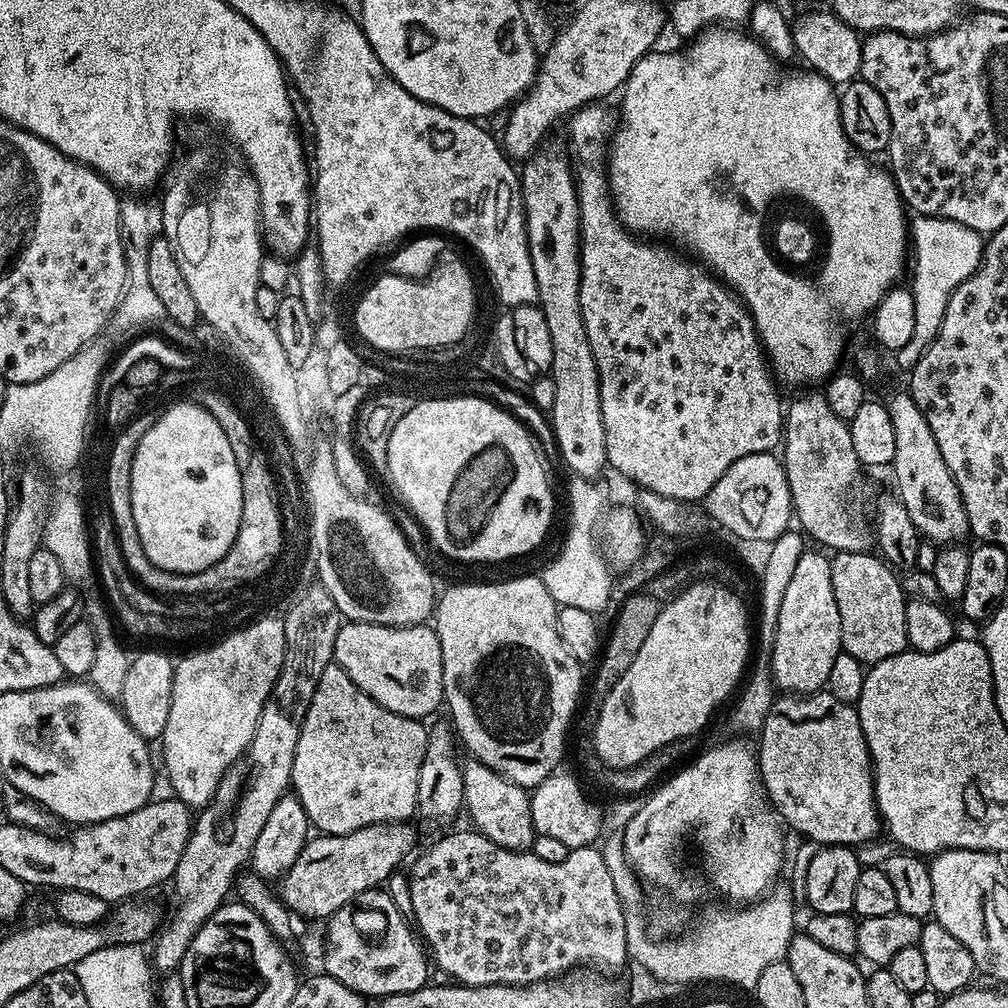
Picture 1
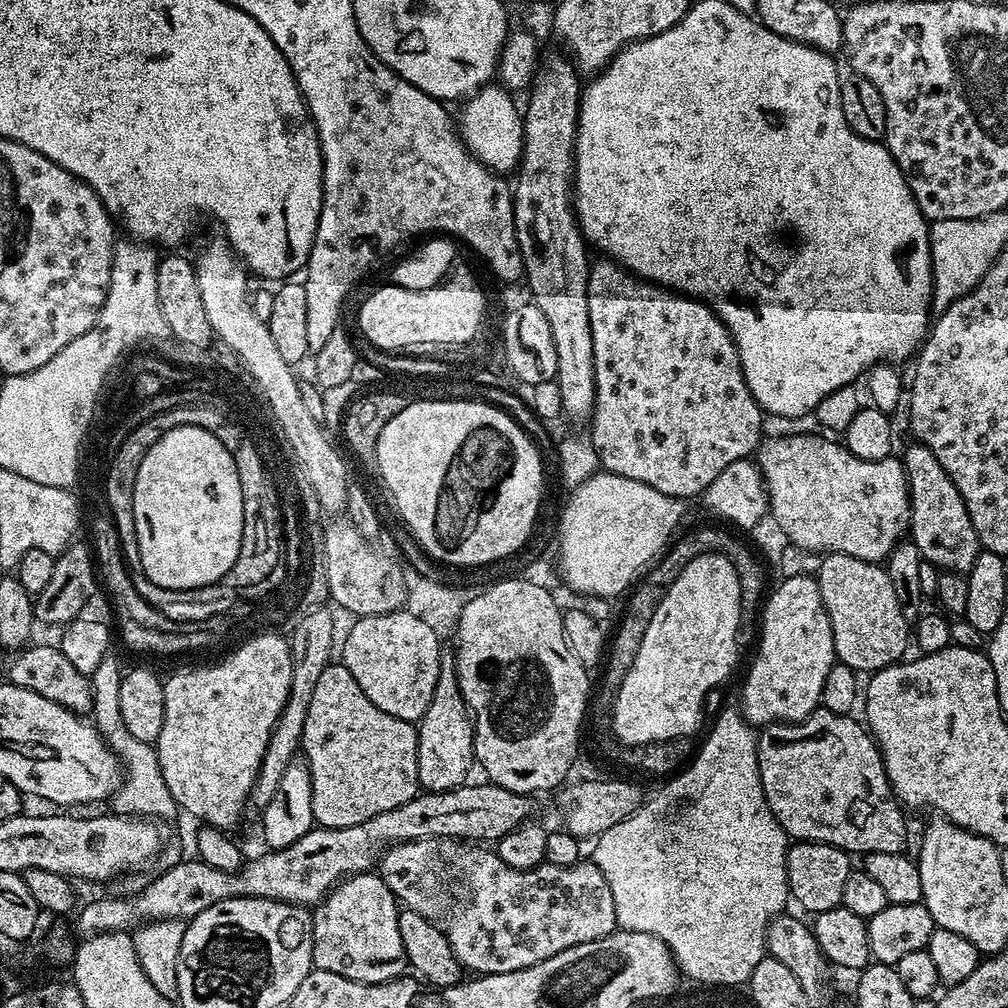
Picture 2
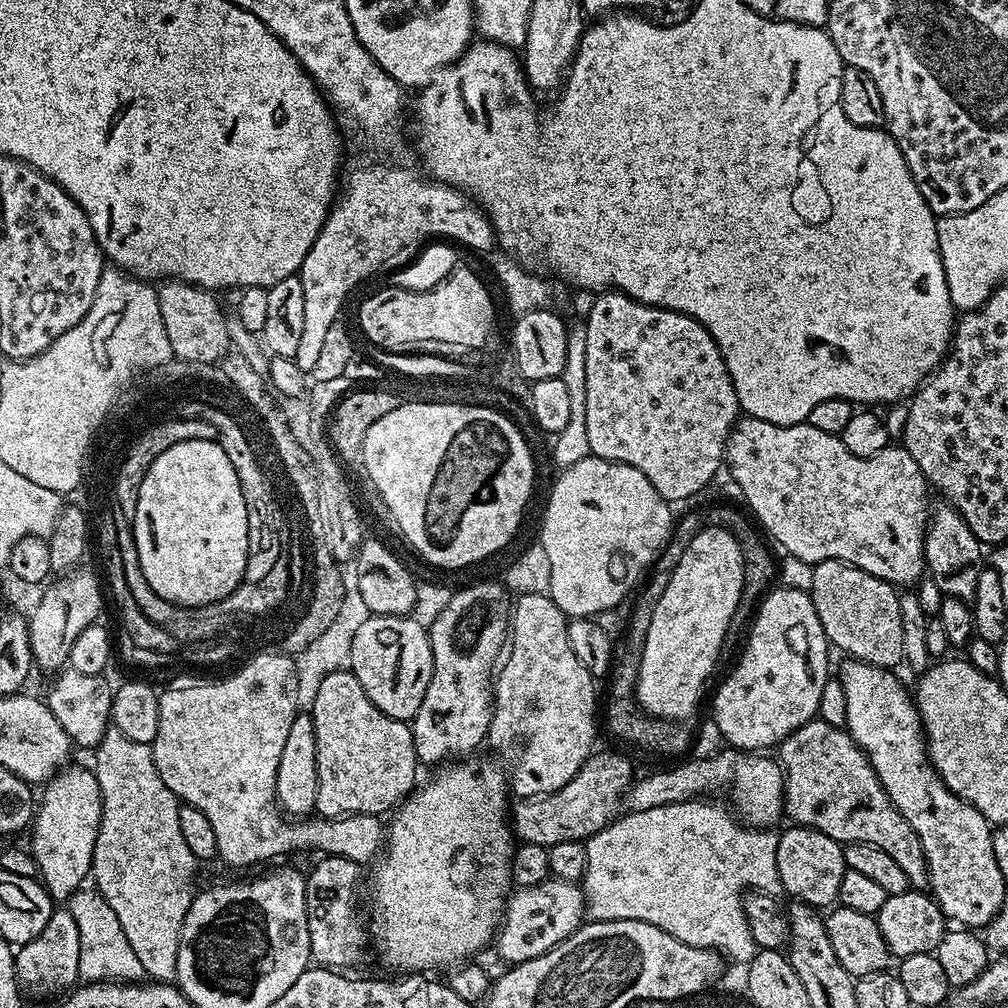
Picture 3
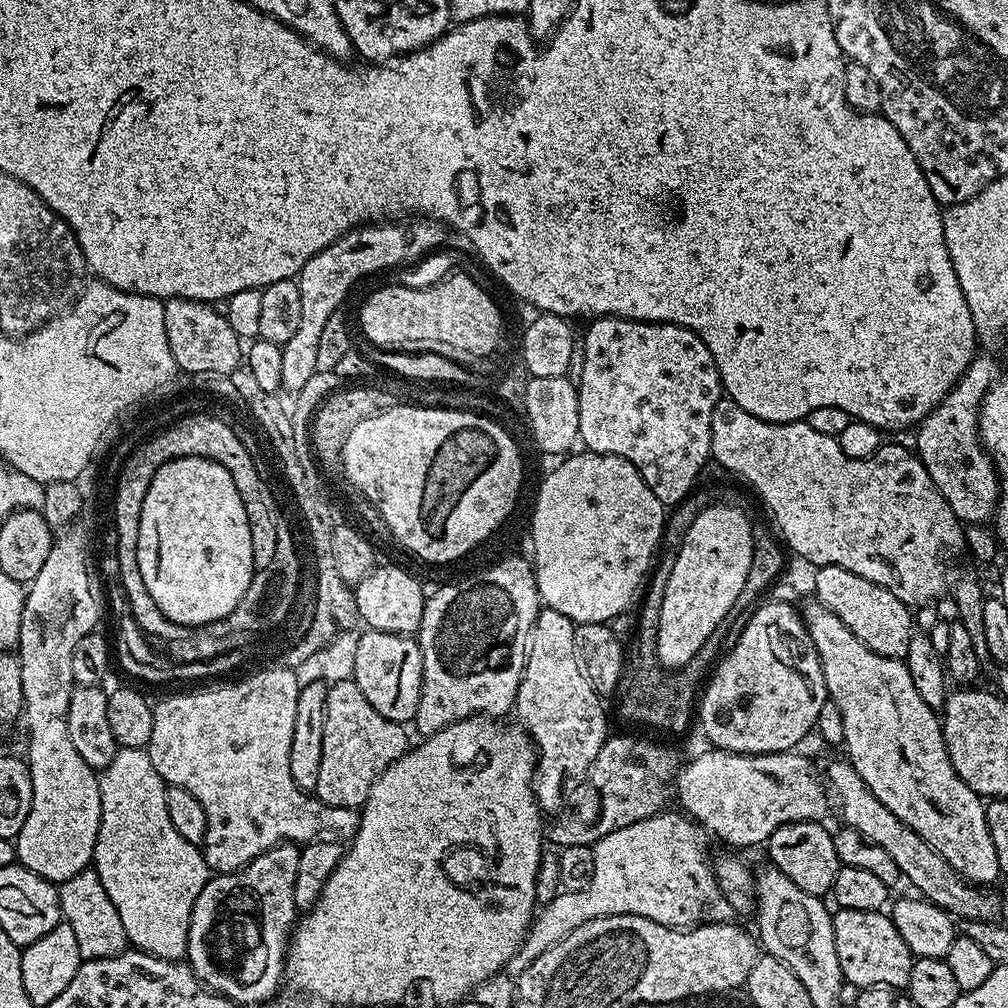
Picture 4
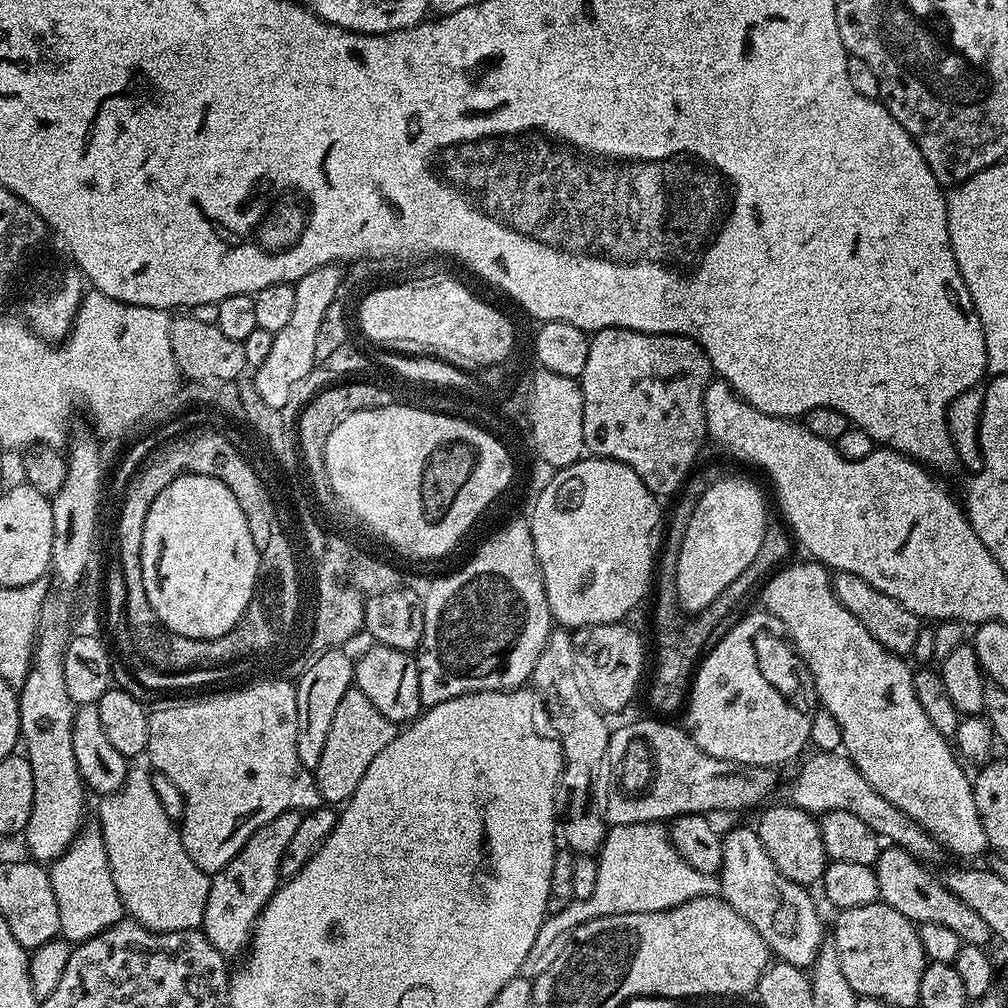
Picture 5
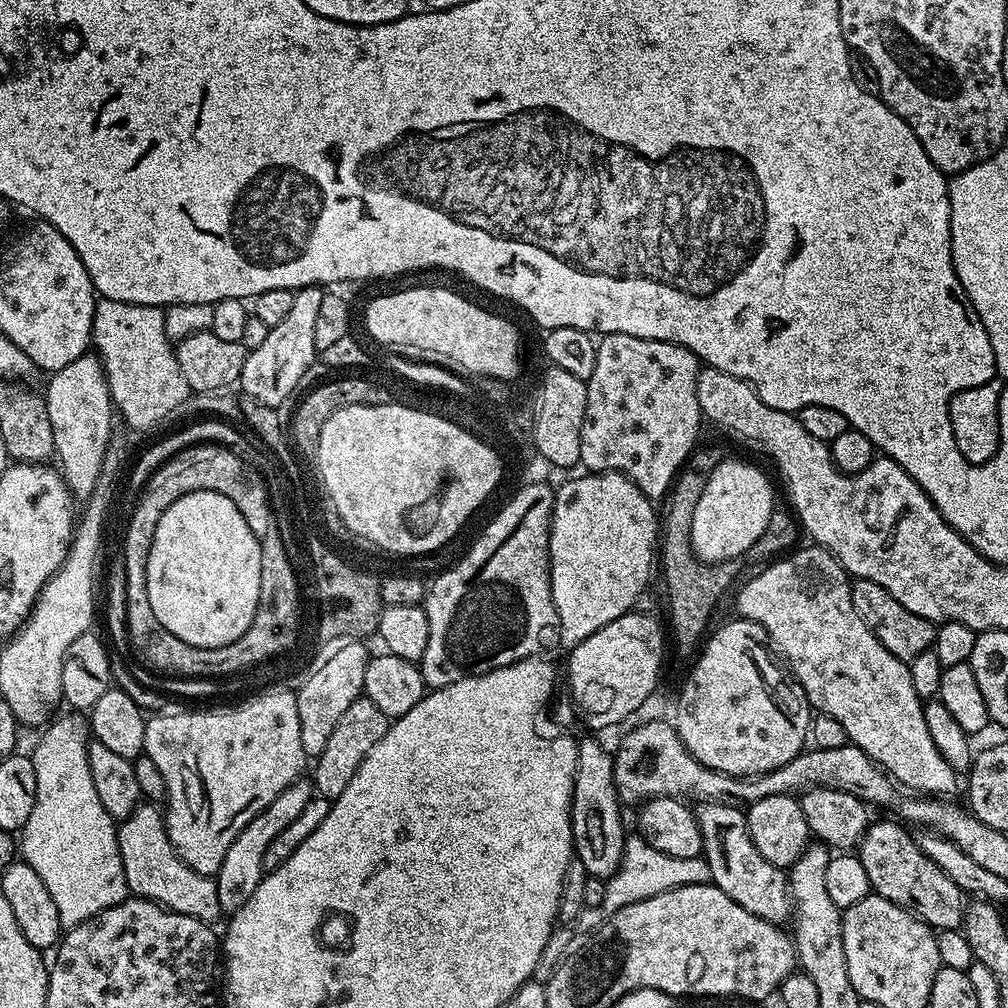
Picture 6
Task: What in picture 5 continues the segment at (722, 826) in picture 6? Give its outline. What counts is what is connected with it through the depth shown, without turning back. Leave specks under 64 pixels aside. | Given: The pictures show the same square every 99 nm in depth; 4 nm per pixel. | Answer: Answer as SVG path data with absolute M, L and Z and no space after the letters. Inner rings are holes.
M748 826L748 828L732 828L722 836L722 866L718 873L718 888L722 893L722 899L733 908L738 914L742 914L742 918L746 918L746 922L750 922L750 926L754 926L754 930L758 930L758 934L762 934L762 938L768 944L768 951L777 961L785 964L793 964L805 970L811 969L812 963L816 961L816 955L820 952L821 944L825 943L826 936L824 936L824 924L820 921L820 912L816 909L816 904L812 901L812 896L807 887L802 884L795 884L790 878L786 878L782 874L782 870L778 870L778 866L774 866L774 862L770 858L770 854L766 854L766 846L762 846L760 835L756 833L755 827Z

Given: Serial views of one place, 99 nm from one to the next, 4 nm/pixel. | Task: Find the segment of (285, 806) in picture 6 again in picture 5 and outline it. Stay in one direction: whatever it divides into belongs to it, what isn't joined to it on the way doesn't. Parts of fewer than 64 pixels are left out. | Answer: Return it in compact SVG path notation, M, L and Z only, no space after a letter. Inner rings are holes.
M298 812L278 814L278 818L266 822L266 826L250 834L246 846L234 854L234 858L222 871L211 877L212 885L206 898L202 931L204 937L225 958L232 958L235 952L243 953L249 947L250 935L260 912L282 883L282 858L286 854L286 846L290 846L298 831L300 818L301 813Z

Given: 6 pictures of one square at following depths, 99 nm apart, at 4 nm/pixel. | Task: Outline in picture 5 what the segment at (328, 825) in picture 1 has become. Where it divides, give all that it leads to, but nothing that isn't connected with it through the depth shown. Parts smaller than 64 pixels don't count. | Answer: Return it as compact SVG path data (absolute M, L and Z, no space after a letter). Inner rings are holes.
M353 686L346 694L342 694L342 702L338 702L338 711L334 713L330 734L326 734L326 747L322 750L322 758L314 770L314 779L320 791L321 801L328 806L340 806L349 800L358 782L362 782L362 774L366 774L370 762L374 762L374 758L378 758L378 754L382 754L382 750L386 750L390 742L394 742L397 731L397 725L393 724L390 718L386 718L386 714L382 714L378 706L374 706L374 702L370 702L370 698L362 694L360 688Z

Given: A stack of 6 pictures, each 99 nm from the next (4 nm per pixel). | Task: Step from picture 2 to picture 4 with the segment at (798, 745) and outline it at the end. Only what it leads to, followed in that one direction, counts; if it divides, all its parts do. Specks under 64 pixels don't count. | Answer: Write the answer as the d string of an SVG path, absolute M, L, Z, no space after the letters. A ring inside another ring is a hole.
M847 759L832 760L828 764L828 768L832 771L832 784L830 780L830 788L834 793L834 804L840 807L840 816L843 827L858 830L858 834L865 836L871 844L882 846L882 850L886 850L886 854L890 854L890 858L894 858L894 866L898 866L901 877L905 881L909 880L915 890L923 899L932 904L936 904L941 910L951 913L953 917L959 918L961 921L974 919L991 919L1000 906L999 898L987 890L974 884L969 884L967 880L963 880L957 872L952 869L950 862L946 862L946 858L942 858L942 854L934 851L927 842L924 841L914 830L910 830L910 826L906 826L898 817L890 810L886 810L886 806L882 806L882 802L878 802L878 798L874 798L874 794L866 786L866 782L862 782L859 774L852 769L851 763Z

